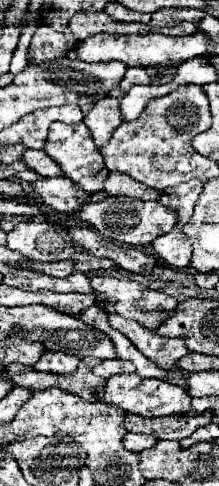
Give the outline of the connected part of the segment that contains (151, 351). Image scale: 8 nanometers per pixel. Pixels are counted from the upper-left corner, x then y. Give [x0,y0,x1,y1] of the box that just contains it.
[106,313,188,369]

